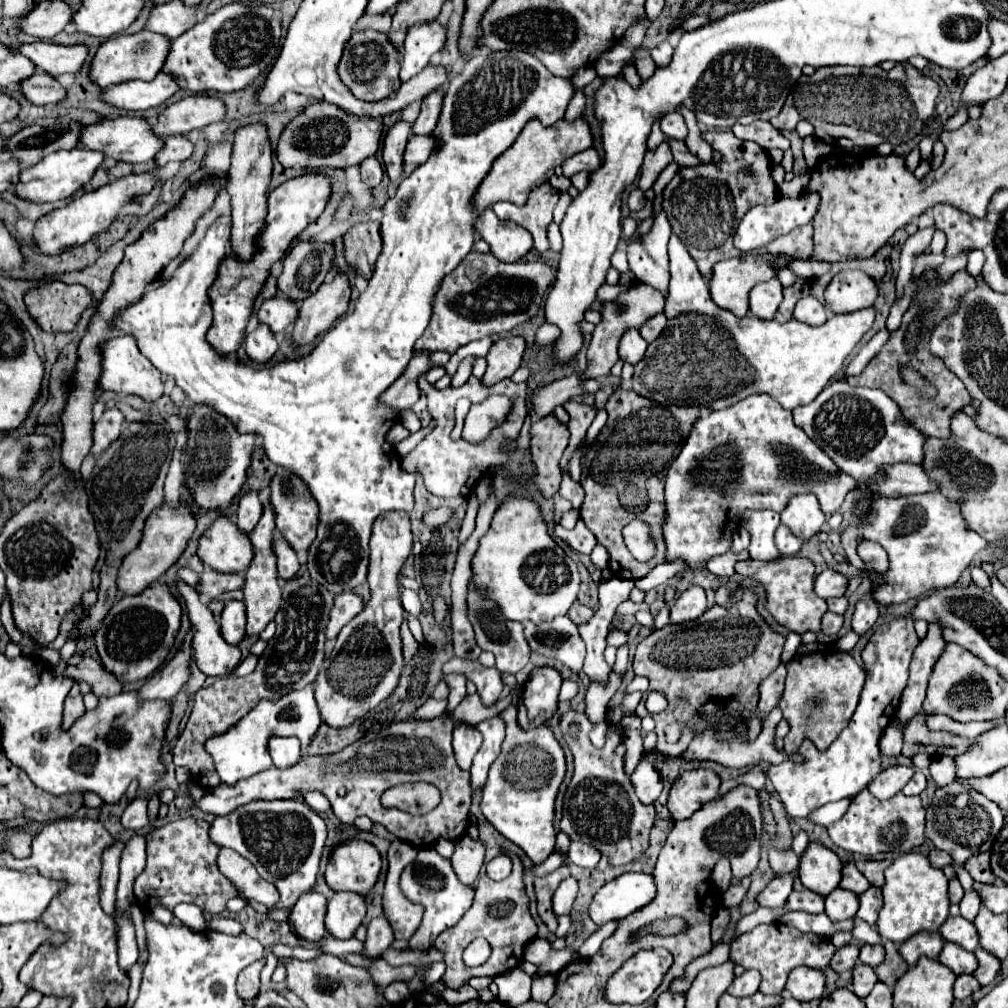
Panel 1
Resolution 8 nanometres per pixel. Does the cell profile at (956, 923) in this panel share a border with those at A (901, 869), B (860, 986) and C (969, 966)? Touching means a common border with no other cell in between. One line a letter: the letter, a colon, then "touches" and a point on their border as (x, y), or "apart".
A: touches (942, 922)
B: apart
C: touches (960, 945)

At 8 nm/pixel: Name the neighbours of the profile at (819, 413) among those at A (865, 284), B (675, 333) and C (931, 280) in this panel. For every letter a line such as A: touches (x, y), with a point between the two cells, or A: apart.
A: apart
B: touches (816, 396)
C: touches (893, 400)

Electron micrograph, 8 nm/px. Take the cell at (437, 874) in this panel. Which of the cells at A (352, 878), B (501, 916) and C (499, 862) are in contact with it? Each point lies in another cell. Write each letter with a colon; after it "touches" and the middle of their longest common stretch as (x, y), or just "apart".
A: apart
B: touches (458, 920)
C: apart

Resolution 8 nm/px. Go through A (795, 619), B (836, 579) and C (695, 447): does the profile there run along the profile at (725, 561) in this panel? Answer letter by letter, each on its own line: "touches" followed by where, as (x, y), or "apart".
A: touches (740, 561)
B: apart
C: touches (715, 555)

